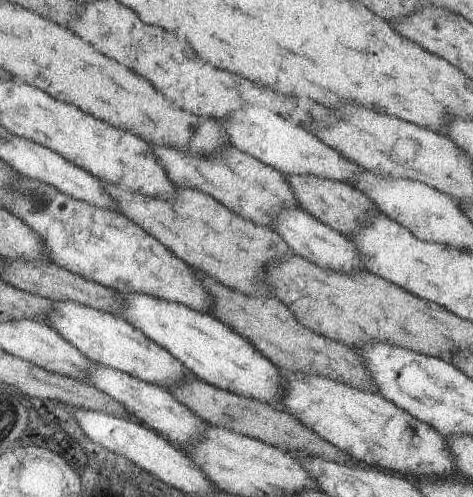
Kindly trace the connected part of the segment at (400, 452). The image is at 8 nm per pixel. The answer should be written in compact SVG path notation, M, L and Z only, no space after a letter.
M282 371L285 374L283 410L299 418L305 426L313 428L317 434L347 452L355 461L415 479L442 478L444 474L450 477L448 474L456 473L447 437L384 399L381 393L351 388L347 384L329 380L329 377L301 377Z

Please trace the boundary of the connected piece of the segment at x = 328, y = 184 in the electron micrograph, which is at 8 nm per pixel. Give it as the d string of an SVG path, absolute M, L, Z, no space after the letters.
M308 174L288 176L287 178L293 186L293 192L299 200L301 209L311 213L317 220L332 226L346 237L353 238L353 240L355 240L356 234L365 230L365 226L373 226L373 220L382 215L377 202L371 200L369 196L366 196L364 192L352 184Z

